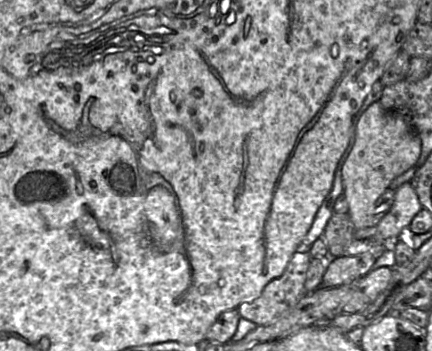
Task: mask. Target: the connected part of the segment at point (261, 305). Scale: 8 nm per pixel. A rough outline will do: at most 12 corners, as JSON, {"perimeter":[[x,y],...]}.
{"perimeter":[[297,250],[280,277],[239,315],[261,326],[289,312],[307,294],[311,259]]}

